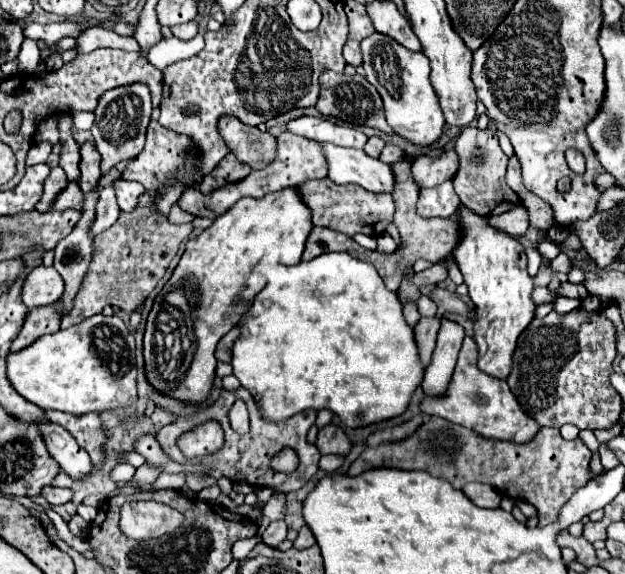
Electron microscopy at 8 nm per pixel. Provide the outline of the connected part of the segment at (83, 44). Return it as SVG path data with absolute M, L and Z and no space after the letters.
M93 27L89 29L89 33L85 31L77 39L77 51L81 53L91 53L93 49L101 48L117 48L127 52L139 51L139 45L134 38L120 36L111 29L103 29L103 27Z

